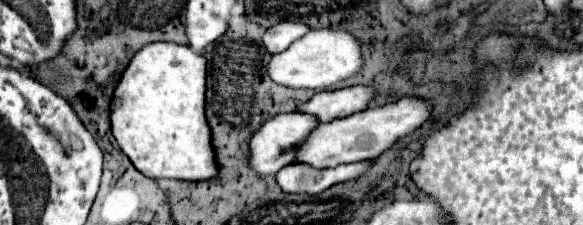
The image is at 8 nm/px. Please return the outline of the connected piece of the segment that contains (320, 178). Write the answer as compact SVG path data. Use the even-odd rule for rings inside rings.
M364 160L354 164L340 164L338 168L312 168L310 164L288 164L276 174L276 182L284 192L292 194L320 194L322 190L330 188L338 182L354 180L362 174L366 174L376 160Z

